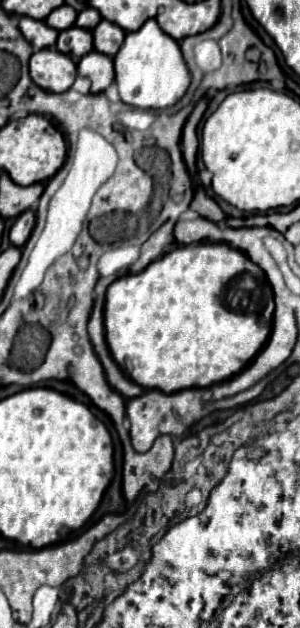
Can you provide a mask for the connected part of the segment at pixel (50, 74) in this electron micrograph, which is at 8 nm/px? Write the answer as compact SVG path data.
M40 49L30 57L30 77L38 87L62 93L76 79L76 63L56 49Z

